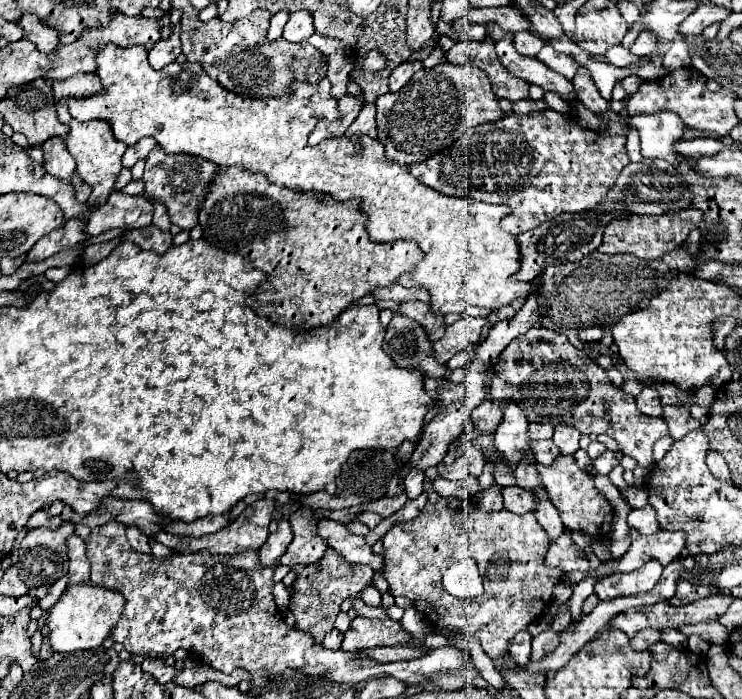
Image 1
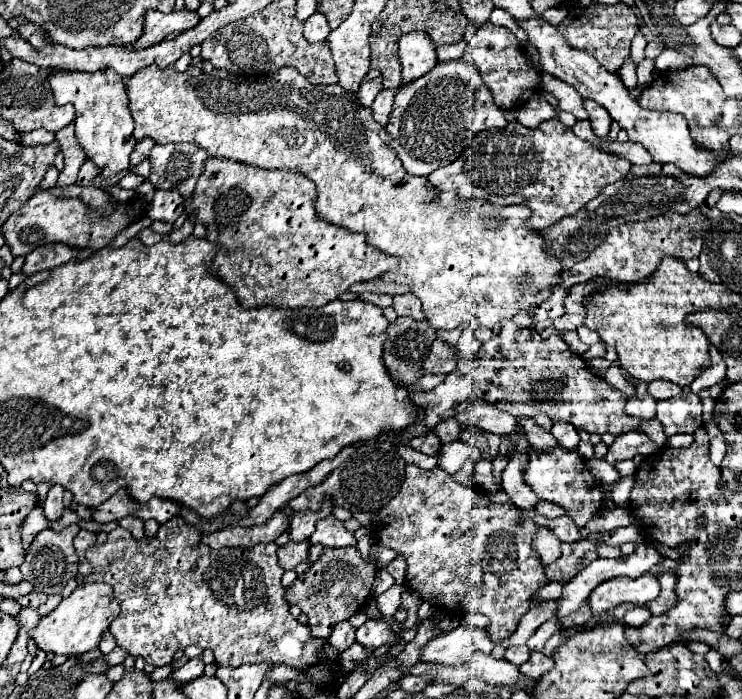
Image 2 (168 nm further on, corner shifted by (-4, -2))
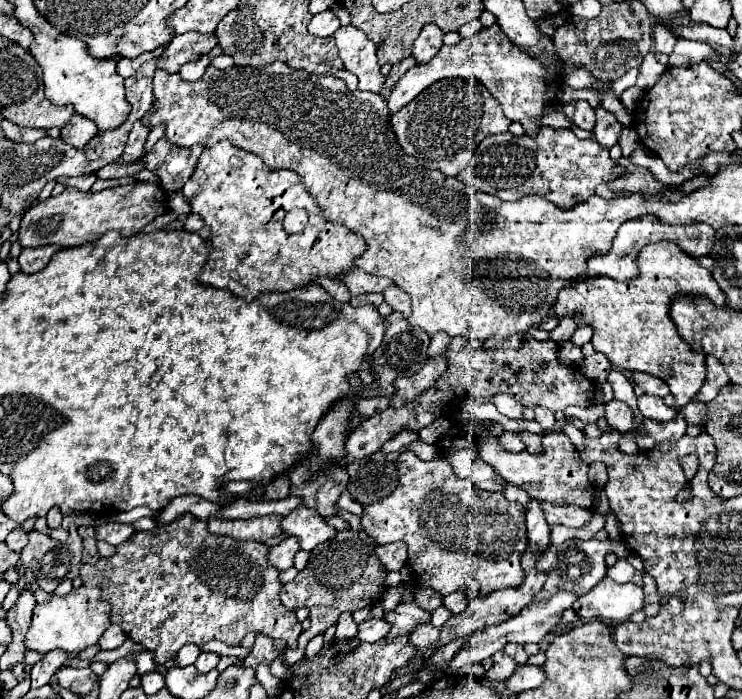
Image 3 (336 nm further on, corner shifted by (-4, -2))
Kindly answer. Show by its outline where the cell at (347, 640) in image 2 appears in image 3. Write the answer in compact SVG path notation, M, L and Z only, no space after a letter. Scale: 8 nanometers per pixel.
M350 612L340 614L338 626L336 626L336 638L340 638L340 640L356 638L356 630L358 630L358 624L352 620L352 614Z

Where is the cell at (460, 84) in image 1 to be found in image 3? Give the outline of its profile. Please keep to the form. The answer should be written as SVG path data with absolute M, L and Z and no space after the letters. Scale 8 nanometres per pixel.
M456 78L432 84L408 106L392 114L392 126L404 152L422 158L426 168L440 170L448 176L458 176L470 164L478 144L490 134L508 132L510 124L500 104L492 100L480 82Z

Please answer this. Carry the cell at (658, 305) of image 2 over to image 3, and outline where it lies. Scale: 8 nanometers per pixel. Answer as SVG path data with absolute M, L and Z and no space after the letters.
M656 242L644 246L638 254L638 276L630 282L590 276L562 288L554 302L554 316L558 320L570 316L576 324L592 326L594 336L590 342L596 352L602 352L610 364L622 372L646 372L662 378L676 400L674 408L682 410L702 388L706 366L704 354L692 352L692 348L684 344L668 314L676 294L704 294L712 298L716 306L726 304L724 292L720 292L712 274L702 268L696 258L672 242Z

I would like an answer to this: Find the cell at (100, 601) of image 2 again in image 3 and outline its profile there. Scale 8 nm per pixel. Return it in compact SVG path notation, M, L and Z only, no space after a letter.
M80 586L74 588L66 596L52 596L46 604L36 604L32 614L32 626L26 634L26 648L36 650L40 654L46 654L54 648L66 650L66 652L82 652L88 646L98 644L100 636L108 630L110 608L100 600L100 590L96 586Z

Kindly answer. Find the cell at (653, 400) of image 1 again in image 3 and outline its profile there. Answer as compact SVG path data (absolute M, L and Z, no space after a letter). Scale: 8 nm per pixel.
M612 400L606 404L604 408L604 416L606 416L606 422L610 428L614 430L620 430L620 432L628 432L632 426L634 426L634 416L632 416L632 410L620 402L620 400Z

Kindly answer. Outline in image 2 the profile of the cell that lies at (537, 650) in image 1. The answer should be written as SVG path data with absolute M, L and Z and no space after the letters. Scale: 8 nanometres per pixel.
M532 652L530 658L528 658L528 662L524 662L524 664L520 666L520 672L524 672L524 674L526 674L528 678L532 678L532 680L538 680L538 678L542 678L552 666L554 666L552 656L546 656L546 654L542 654L542 652Z

